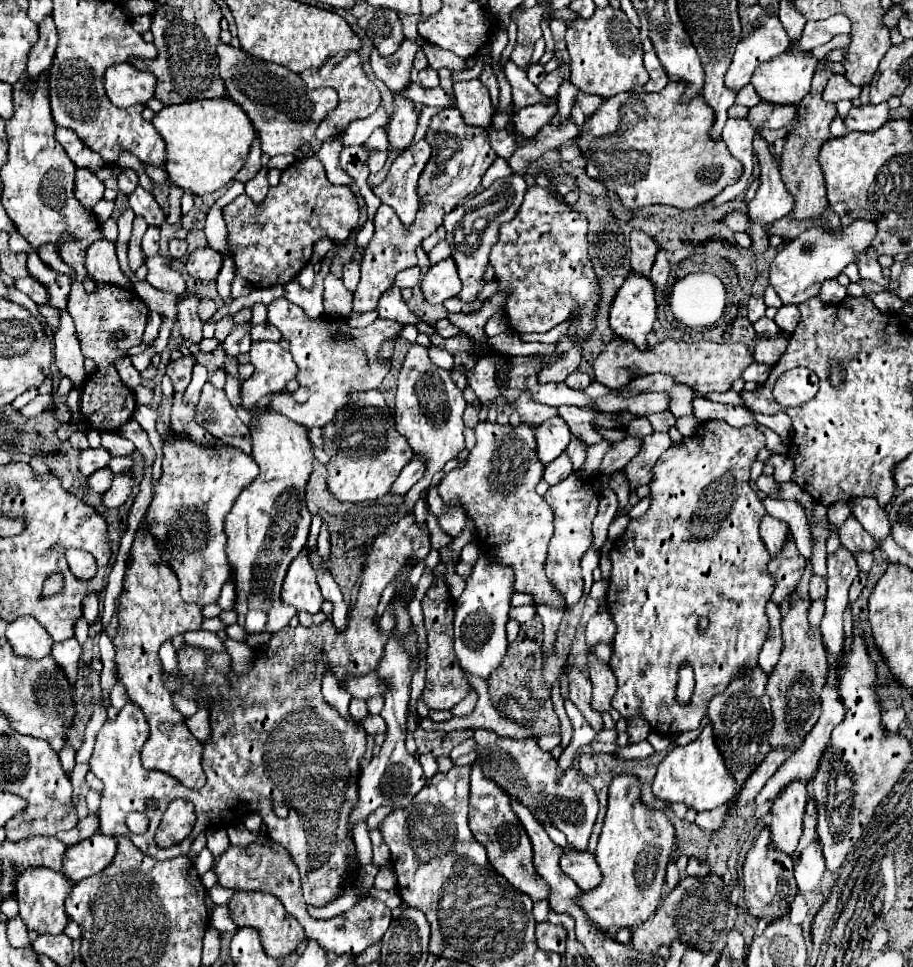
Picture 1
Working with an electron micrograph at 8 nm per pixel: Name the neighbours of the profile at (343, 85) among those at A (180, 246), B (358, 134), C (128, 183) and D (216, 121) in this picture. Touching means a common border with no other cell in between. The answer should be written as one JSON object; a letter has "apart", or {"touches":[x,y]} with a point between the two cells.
{"A":"apart","B":{"touches":[360,119]},"C":"apart","D":"apart"}

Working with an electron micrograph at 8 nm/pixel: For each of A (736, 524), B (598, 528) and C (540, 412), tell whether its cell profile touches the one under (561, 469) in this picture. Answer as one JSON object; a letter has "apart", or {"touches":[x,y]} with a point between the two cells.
{"A":"apart","B":"apart","C":"apart"}

